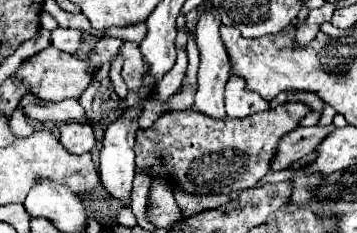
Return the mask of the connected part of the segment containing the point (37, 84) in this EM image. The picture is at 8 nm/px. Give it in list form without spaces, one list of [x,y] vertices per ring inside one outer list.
[[[101,37],[97,41],[97,47],[89,53],[87,59],[77,59],[75,55],[63,53],[59,49],[55,49],[53,45],[49,45],[47,49],[43,49],[41,53],[33,55],[31,59],[27,59],[19,69],[17,69],[17,79],[25,81],[25,85],[31,87],[31,93],[35,93],[37,97],[41,97],[43,101],[63,101],[69,97],[79,97],[93,81],[93,73],[103,67],[105,63],[115,61],[117,53],[121,47],[121,39],[113,39],[113,37]]]

